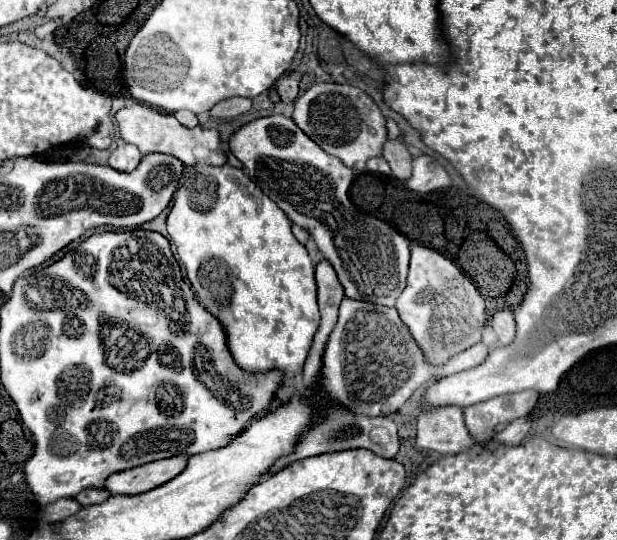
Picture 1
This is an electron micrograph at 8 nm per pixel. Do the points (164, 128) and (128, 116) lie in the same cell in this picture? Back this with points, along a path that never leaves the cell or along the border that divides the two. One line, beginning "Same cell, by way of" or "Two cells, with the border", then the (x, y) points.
Same cell, by way of (146, 127)

